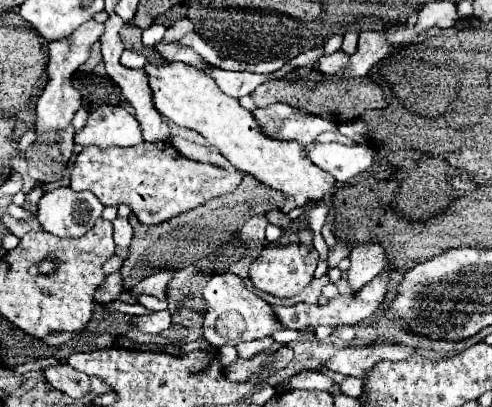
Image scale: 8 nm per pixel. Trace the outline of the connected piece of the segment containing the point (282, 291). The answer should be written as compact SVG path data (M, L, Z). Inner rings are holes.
M288 244L288 246L278 246L278 248L270 246L270 248L264 248L260 256L252 262L250 280L258 290L268 292L276 298L292 298L294 294L298 294L304 286L312 282L316 264L318 264L318 252L308 250L302 244Z

